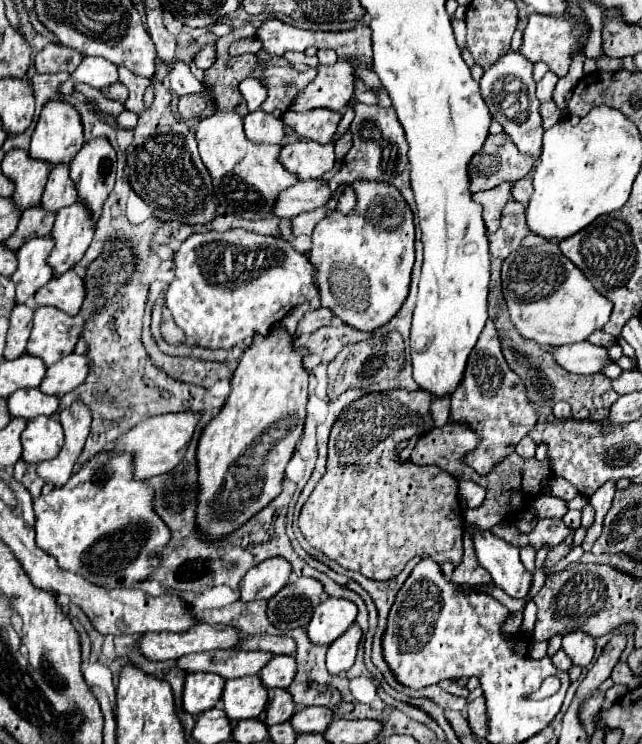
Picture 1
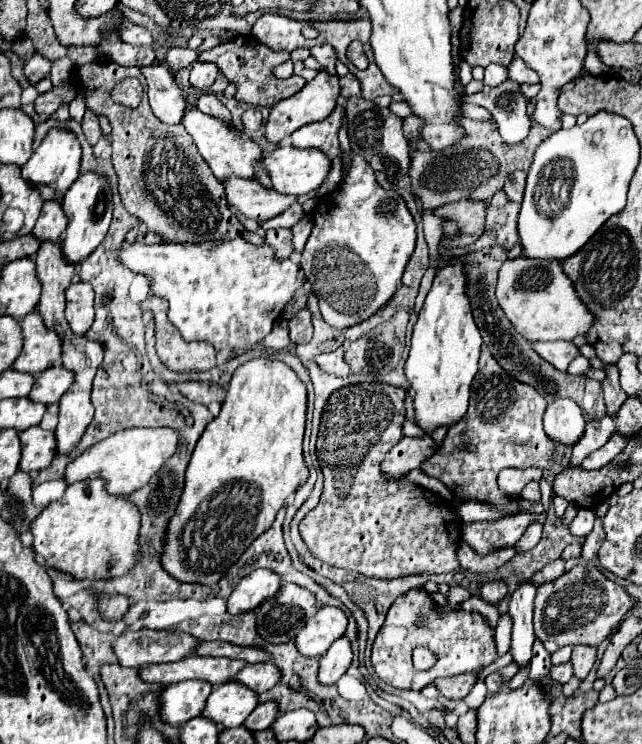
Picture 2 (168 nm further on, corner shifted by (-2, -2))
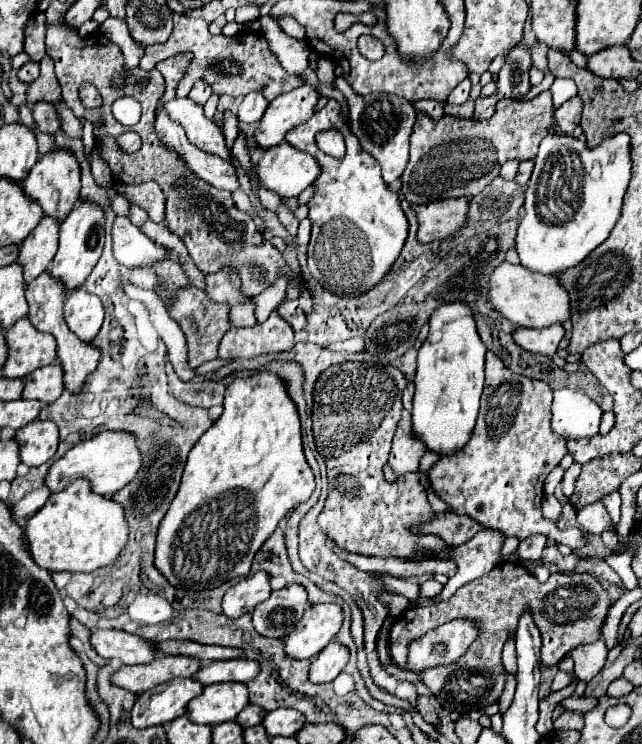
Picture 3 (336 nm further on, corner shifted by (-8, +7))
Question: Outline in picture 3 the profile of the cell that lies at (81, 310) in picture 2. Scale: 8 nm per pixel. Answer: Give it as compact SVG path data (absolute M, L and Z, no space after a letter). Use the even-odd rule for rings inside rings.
M83 287L71 291L65 299L65 321L81 341L93 341L103 323L103 305L99 297Z

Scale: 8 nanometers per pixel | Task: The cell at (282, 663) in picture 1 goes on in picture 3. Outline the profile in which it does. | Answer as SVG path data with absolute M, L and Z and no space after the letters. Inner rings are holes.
M229 659L229 661L211 661L195 673L195 679L203 685L223 683L223 681L243 681L249 683L259 675L259 663L249 659Z

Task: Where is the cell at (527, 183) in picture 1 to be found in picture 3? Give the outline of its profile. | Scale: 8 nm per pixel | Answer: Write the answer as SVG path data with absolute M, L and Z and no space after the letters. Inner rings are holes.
M521 161L519 169L517 169L517 175L515 175L515 181L519 185L527 185L527 181L531 177L531 171L533 171L533 161Z

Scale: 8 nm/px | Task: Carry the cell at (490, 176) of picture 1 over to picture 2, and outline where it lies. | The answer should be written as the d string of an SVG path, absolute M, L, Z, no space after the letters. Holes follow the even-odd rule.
M529 100L527 116L531 118L531 132L521 144L505 144L503 138L499 136L495 120L469 120L461 118L461 128L465 130L465 138L453 146L447 146L445 150L435 152L433 148L427 146L427 142L421 138L421 128L423 120L419 116L407 116L403 122L403 134L411 146L411 168L409 168L409 178L411 178L411 194L421 202L423 210L435 210L443 204L457 202L457 200L489 200L497 190L503 188L505 178L515 172L515 170L529 170L529 160L533 160L533 152L545 136L551 132L547 128L541 128L533 120L533 110L535 110L535 100Z

